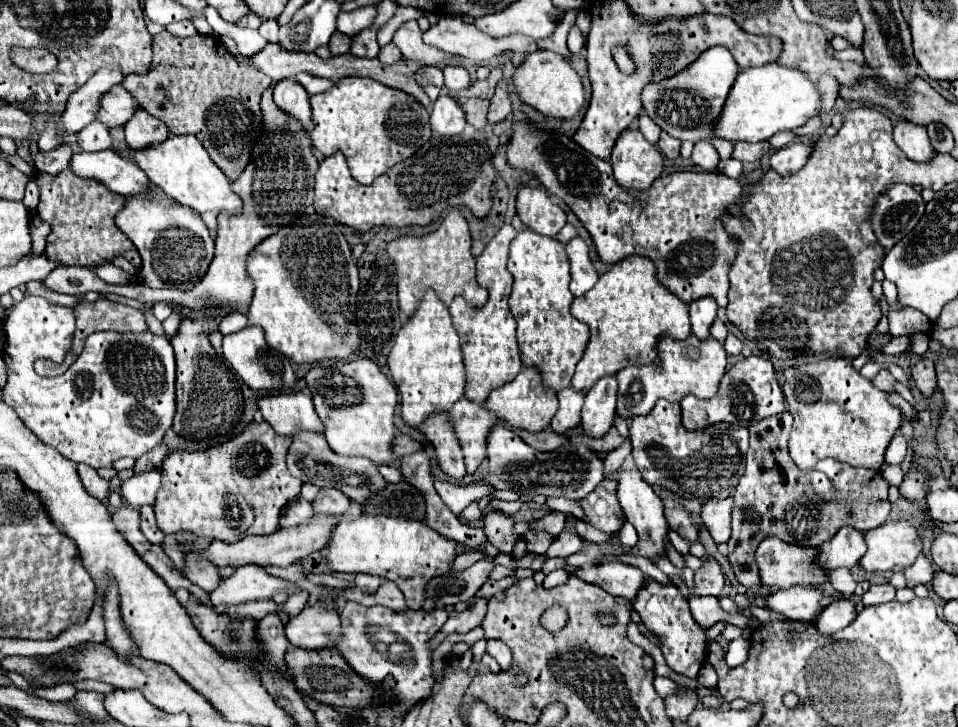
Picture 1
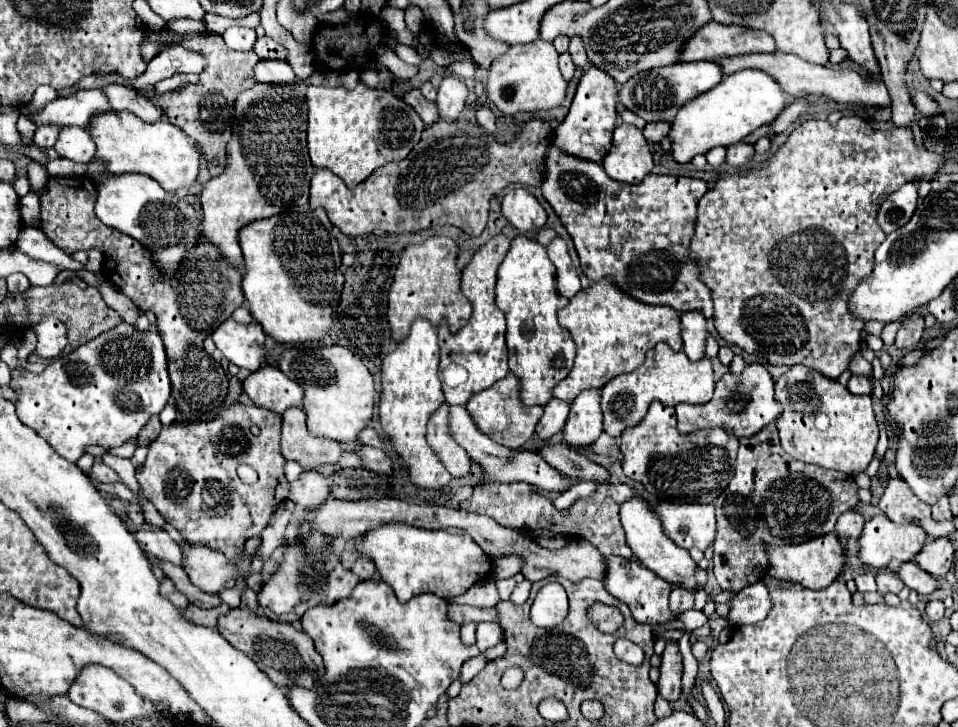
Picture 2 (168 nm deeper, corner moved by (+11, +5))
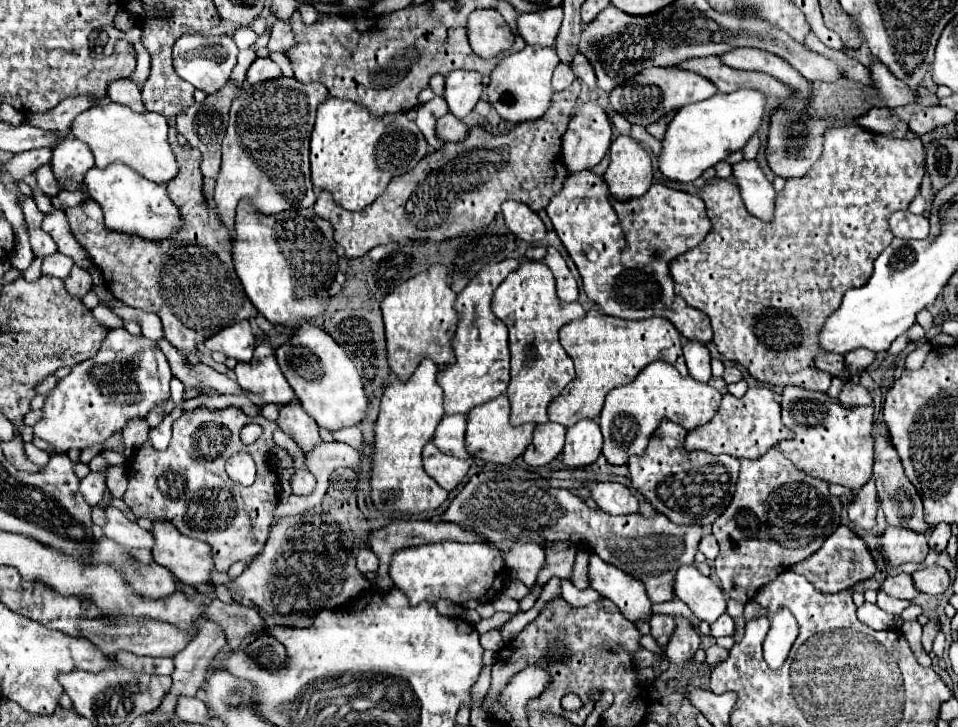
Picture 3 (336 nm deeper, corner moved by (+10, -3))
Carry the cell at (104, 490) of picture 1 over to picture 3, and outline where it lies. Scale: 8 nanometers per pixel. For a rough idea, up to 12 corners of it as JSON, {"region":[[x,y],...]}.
{"region":[[111,466],[105,472],[111,496],[123,496],[127,488],[124,466]]}

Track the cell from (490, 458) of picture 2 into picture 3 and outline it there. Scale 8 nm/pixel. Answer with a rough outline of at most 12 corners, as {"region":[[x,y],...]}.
{"region":[[443,416],[433,442],[457,458],[465,450],[465,416]]}

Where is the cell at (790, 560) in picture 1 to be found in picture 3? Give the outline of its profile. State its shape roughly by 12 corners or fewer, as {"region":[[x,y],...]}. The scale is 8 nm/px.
{"region":[[839,526],[795,564],[821,592],[839,592],[877,572],[867,542]]}

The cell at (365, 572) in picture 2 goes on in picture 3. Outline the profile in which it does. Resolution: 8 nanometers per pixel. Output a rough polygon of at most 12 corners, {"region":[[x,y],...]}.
{"region":[[371,548],[357,552],[357,568],[363,574],[377,572],[379,560]]}

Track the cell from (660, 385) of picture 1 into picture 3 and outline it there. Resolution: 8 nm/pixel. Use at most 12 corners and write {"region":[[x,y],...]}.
{"region":[[653,362],[605,398],[603,456],[641,456],[663,420],[707,424],[721,394]]}

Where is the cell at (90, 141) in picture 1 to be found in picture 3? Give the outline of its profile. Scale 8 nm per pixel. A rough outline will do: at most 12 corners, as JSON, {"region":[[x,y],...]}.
{"region":[[69,136],[53,150],[51,166],[61,188],[81,188],[95,166],[87,144]]}

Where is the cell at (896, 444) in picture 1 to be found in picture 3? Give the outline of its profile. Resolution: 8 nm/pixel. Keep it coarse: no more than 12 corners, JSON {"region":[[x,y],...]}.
{"region":[[869,480],[849,504],[857,528],[873,528],[877,516],[875,482]]}

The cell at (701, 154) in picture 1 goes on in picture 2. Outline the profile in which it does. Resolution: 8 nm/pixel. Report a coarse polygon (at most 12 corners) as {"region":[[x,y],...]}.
{"region":[[746,68],[684,104],[674,160],[736,144],[772,124],[786,94]]}

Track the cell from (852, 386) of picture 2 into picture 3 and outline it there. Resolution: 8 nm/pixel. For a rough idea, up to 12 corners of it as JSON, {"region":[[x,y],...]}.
{"region":[[849,380],[841,388],[843,406],[873,404],[861,384]]}

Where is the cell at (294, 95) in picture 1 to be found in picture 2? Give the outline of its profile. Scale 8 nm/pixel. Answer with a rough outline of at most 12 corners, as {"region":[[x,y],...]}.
{"region":[[260,60],[256,80],[292,84],[296,76],[284,60]]}

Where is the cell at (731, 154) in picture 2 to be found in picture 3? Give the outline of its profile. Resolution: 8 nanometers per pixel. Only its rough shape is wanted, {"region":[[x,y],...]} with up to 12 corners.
{"region":[[757,162],[733,164],[747,212],[771,222],[777,192]]}

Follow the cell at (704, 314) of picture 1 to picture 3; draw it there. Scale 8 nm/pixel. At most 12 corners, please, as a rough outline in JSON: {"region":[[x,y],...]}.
{"region":[[687,340],[683,346],[689,374],[711,378],[707,346]]}

